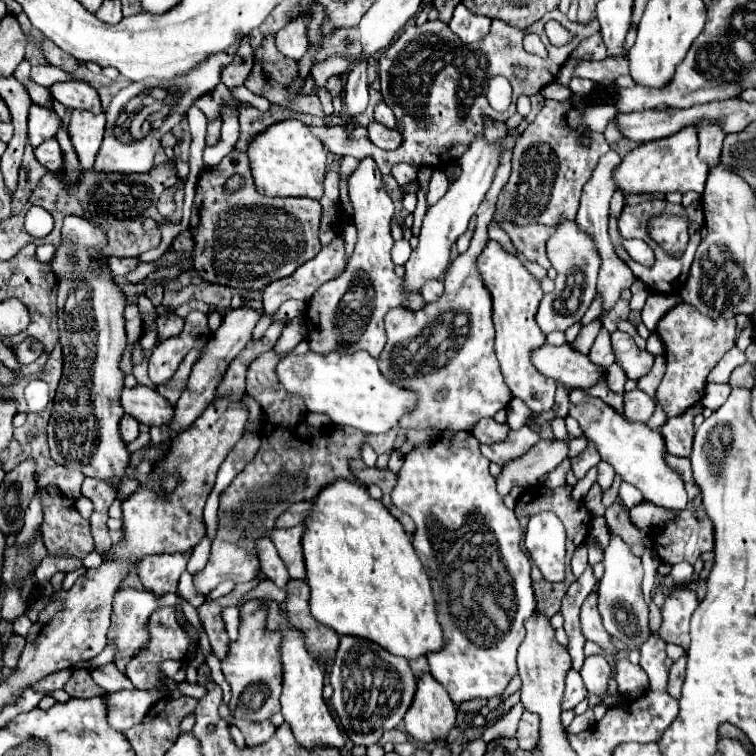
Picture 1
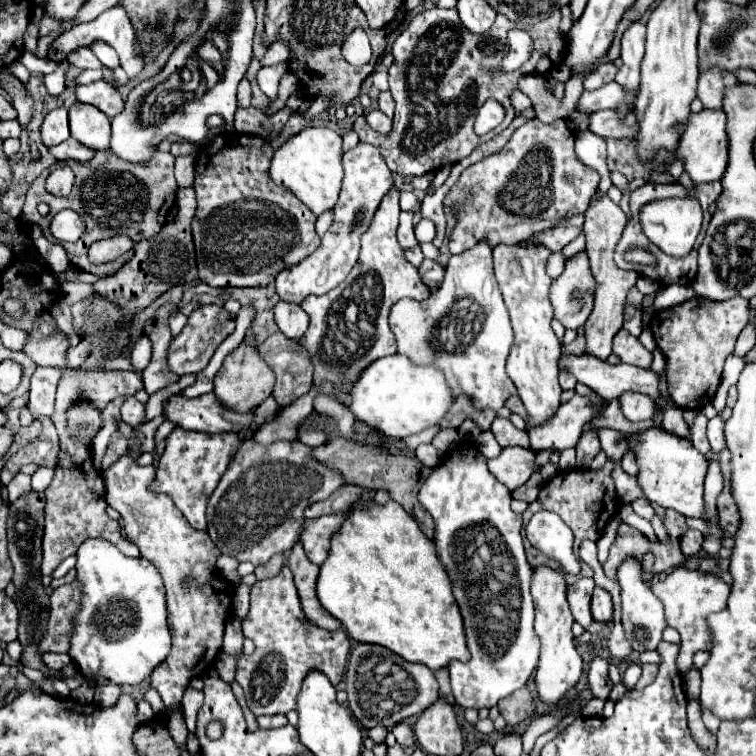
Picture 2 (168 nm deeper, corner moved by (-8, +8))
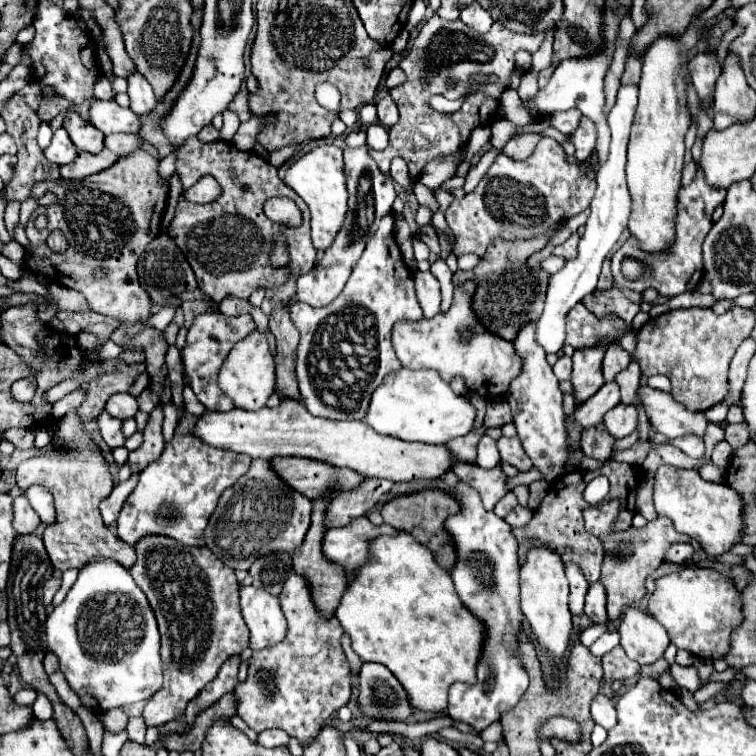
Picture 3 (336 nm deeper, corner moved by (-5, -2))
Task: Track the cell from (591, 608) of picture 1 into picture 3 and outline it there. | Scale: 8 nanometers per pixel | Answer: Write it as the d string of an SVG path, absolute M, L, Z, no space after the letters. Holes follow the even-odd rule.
M593 582L585 596L585 616L593 624L601 624L607 620L606 590L601 582Z

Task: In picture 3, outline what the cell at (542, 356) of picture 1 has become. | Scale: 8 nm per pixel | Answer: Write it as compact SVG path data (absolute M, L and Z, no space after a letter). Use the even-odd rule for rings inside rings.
M639 388L637 398L641 400L649 420L655 424L657 432L669 438L681 438L695 434L699 438L705 436L707 430L707 416L705 412L691 412L683 404L675 402L671 394L653 388Z

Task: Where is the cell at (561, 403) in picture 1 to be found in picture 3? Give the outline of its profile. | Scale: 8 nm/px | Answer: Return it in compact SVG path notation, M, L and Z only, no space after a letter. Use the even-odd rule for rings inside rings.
M561 356L557 360L557 364L553 366L553 372L555 372L557 380L569 380L569 374L571 374L571 358L569 356Z

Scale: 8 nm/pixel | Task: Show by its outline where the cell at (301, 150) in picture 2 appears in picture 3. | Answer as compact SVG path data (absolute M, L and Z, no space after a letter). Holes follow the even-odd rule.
M327 144L311 150L309 154L301 156L293 166L289 166L285 176L287 186L291 186L309 206L311 210L311 240L315 250L325 252L337 232L343 228L343 220L347 214L347 186L343 176L343 150Z

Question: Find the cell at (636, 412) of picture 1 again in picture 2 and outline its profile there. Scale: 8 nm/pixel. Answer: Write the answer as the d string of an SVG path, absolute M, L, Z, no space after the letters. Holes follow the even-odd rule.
M624 392L620 396L622 412L628 420L632 422L642 422L642 420L652 420L656 414L656 404L650 396L640 394L640 392Z

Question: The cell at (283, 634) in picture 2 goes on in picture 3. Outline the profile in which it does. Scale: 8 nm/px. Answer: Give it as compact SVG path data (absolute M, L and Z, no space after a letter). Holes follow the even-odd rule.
M299 574L289 576L279 600L281 600L283 612L289 622L289 634L287 634L285 642L265 648L265 650L259 650L259 652L253 652L253 656L249 660L247 682L237 684L237 688L235 688L235 694L241 698L241 704L237 706L237 716L249 728L253 728L257 734L263 730L269 730L269 728L281 728L291 738L297 738L301 746L305 746L309 740L313 740L313 736L317 736L317 732L323 728L327 718L333 712L337 712L341 706L345 706L351 698L349 664L347 664L347 658L339 644L343 628L335 616L331 616L327 620L319 614L313 598L311 598L309 580Z

